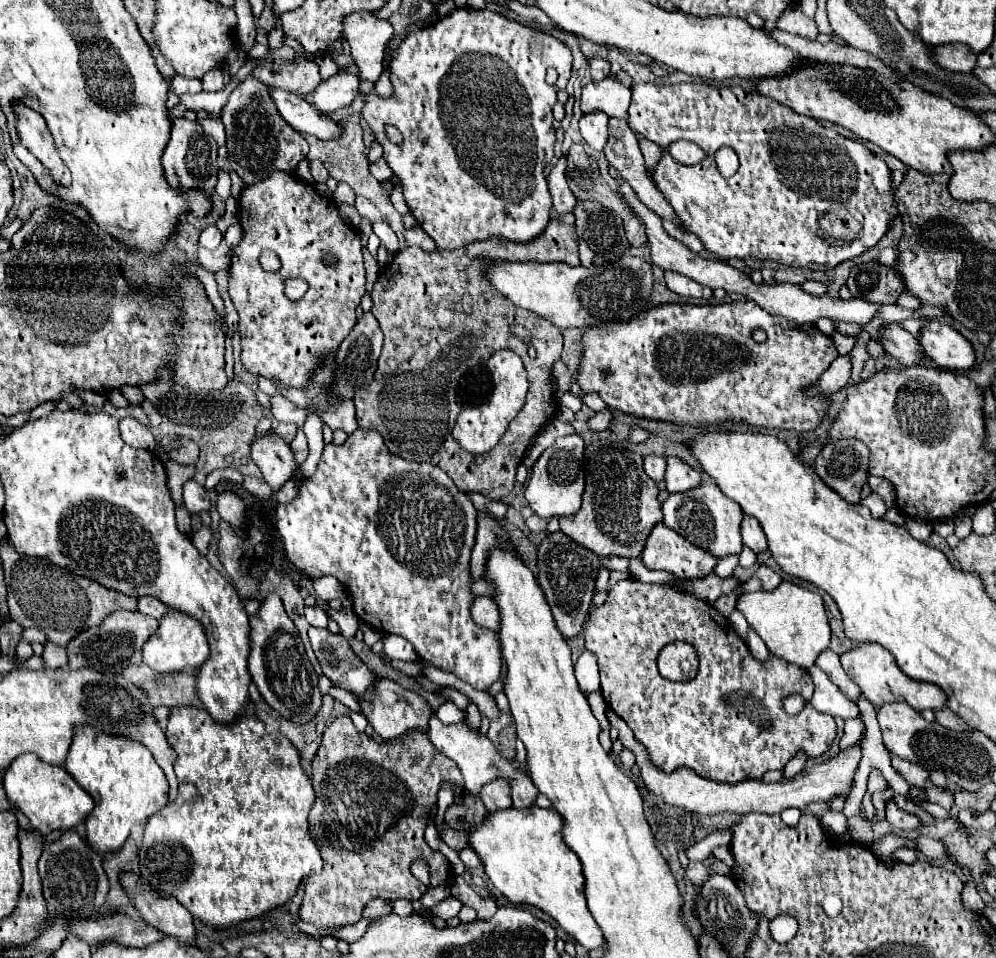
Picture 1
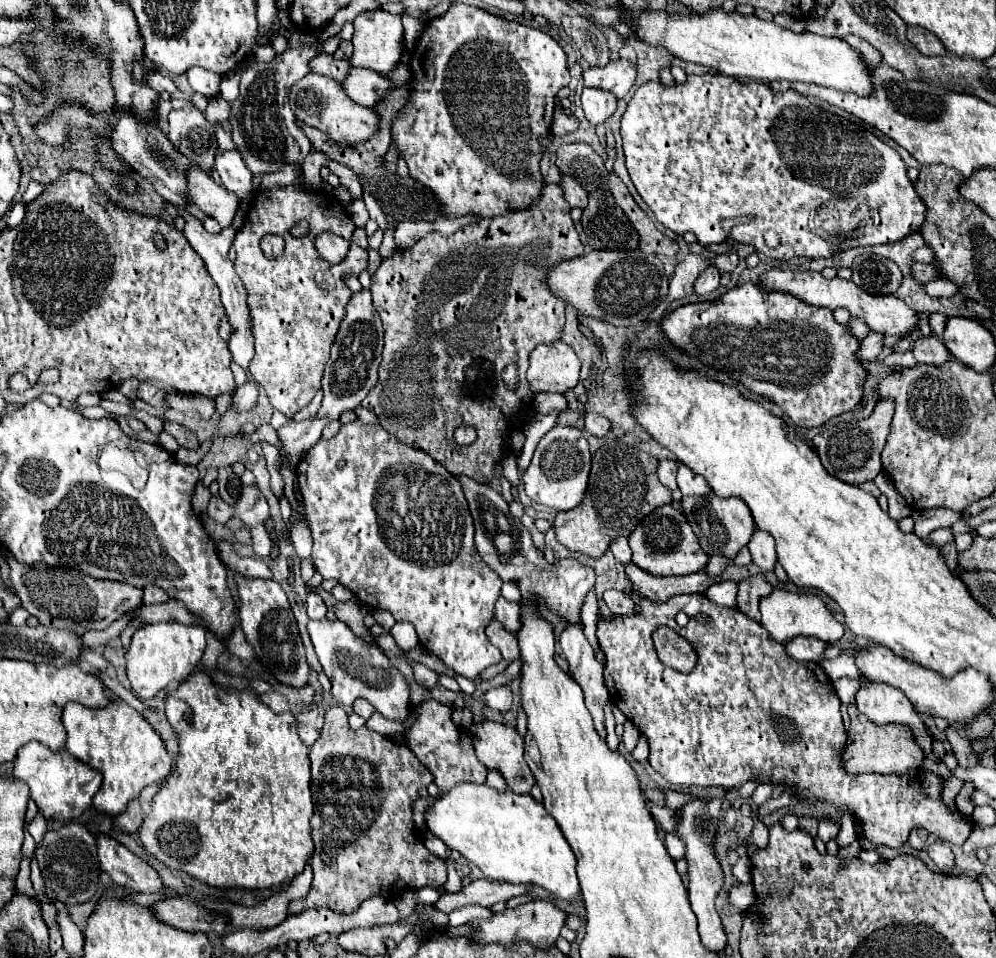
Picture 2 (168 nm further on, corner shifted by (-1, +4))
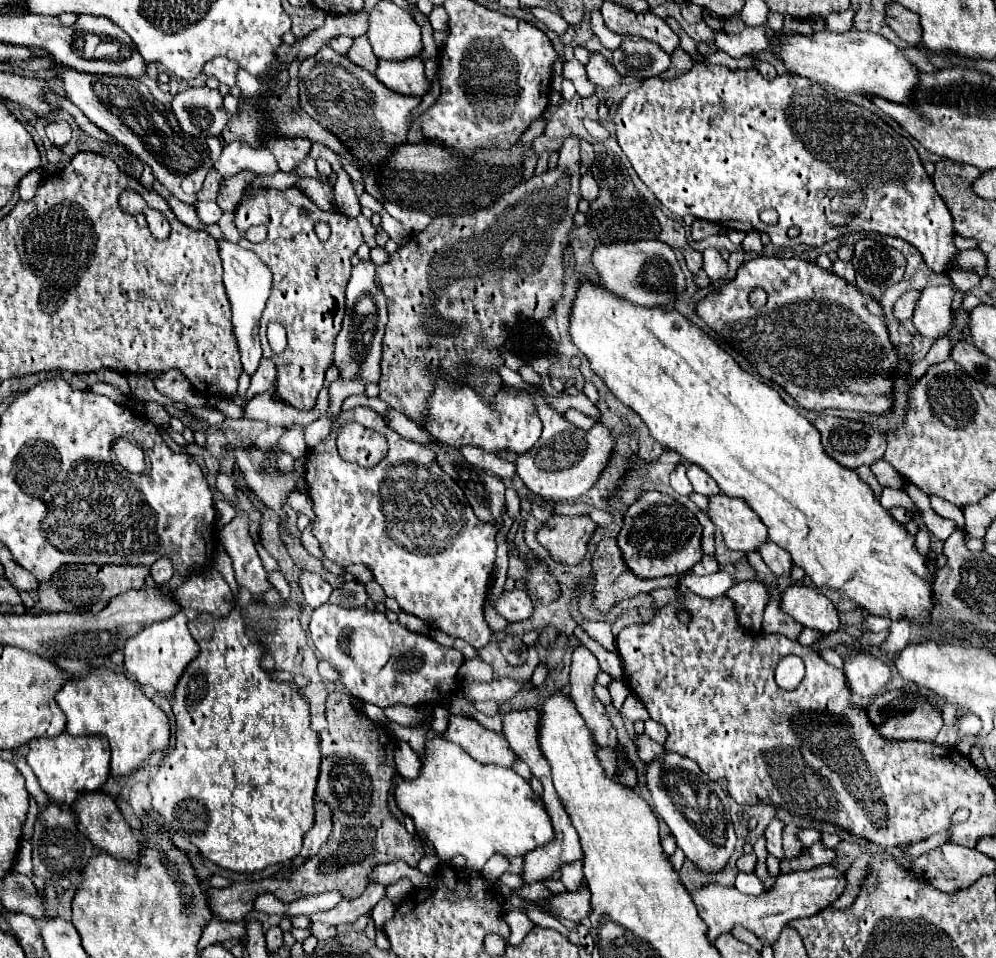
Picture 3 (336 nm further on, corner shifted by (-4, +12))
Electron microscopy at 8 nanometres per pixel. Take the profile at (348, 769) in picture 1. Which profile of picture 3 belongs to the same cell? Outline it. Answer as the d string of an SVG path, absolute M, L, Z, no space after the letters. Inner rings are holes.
M335 691L327 695L327 727L319 735L321 773L317 781L317 797L333 809L333 833L319 853L305 859L297 869L283 867L273 877L255 883L233 883L225 889L207 889L213 913L225 921L243 921L261 893L273 893L279 901L291 903L307 895L337 889L345 897L355 899L365 891L369 873L375 865L405 861L415 867L419 863L423 857L419 837L409 835L387 809L387 797L395 773L395 745L385 735L385 727L373 723L361 709L353 707L347 693Z

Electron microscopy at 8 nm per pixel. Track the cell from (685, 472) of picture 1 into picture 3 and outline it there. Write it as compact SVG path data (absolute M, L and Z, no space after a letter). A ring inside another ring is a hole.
M693 463L687 465L687 477L689 477L695 493L701 493L701 495L707 495L707 497L721 493L717 483L699 465L693 465Z

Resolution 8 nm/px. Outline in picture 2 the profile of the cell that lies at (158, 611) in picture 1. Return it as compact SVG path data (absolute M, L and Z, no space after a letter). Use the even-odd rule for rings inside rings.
M148 585L146 589L144 589L144 599L142 599L142 603L144 605L156 605L156 603L166 603L170 597L168 597L168 593L164 591L164 589L158 589L158 587L154 587L154 585Z

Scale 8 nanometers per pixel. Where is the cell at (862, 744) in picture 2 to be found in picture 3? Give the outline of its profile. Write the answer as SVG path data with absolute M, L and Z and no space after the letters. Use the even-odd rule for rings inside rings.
M889 687L873 701L873 707L869 707L869 717L871 721L875 721L877 729L881 729L881 735L885 735L887 739L903 739L903 741L917 739L917 741L931 743L939 733L939 729L943 727L941 709L929 703L927 697L915 689L909 689L909 695L907 695L907 689Z

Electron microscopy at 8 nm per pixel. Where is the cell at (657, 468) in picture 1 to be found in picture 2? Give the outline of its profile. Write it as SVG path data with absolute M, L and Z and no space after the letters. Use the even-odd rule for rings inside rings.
M658 459L658 479L662 485L666 485L670 491L676 489L676 469L678 463L672 459Z

